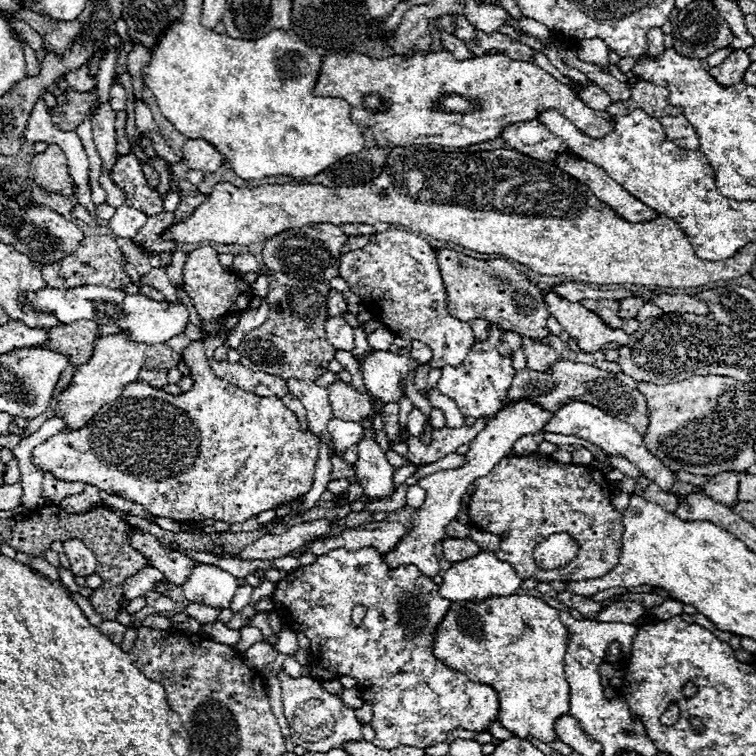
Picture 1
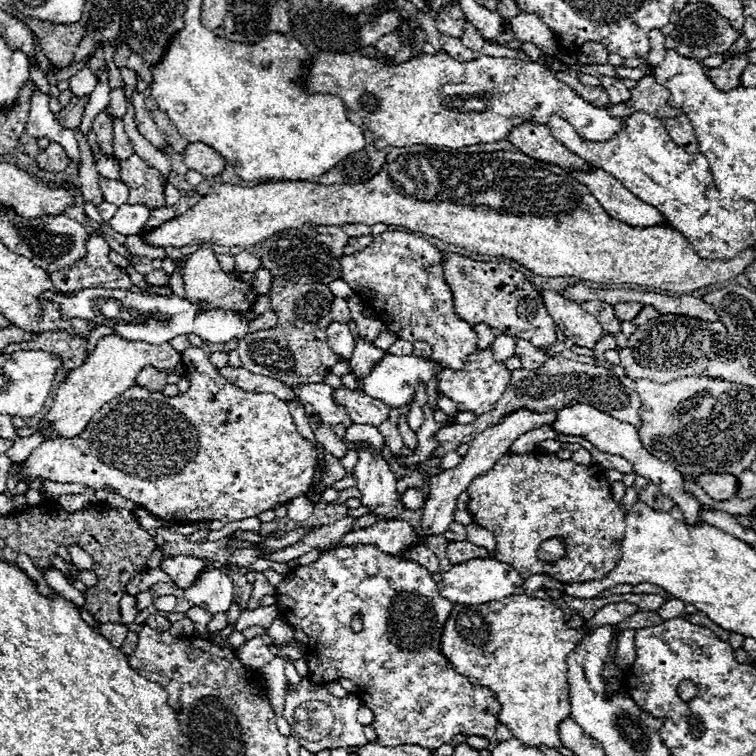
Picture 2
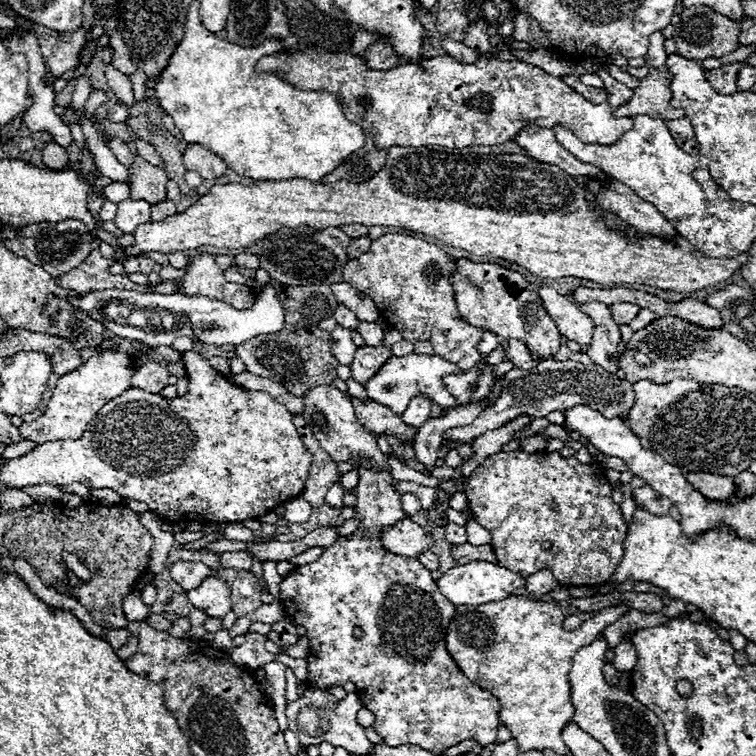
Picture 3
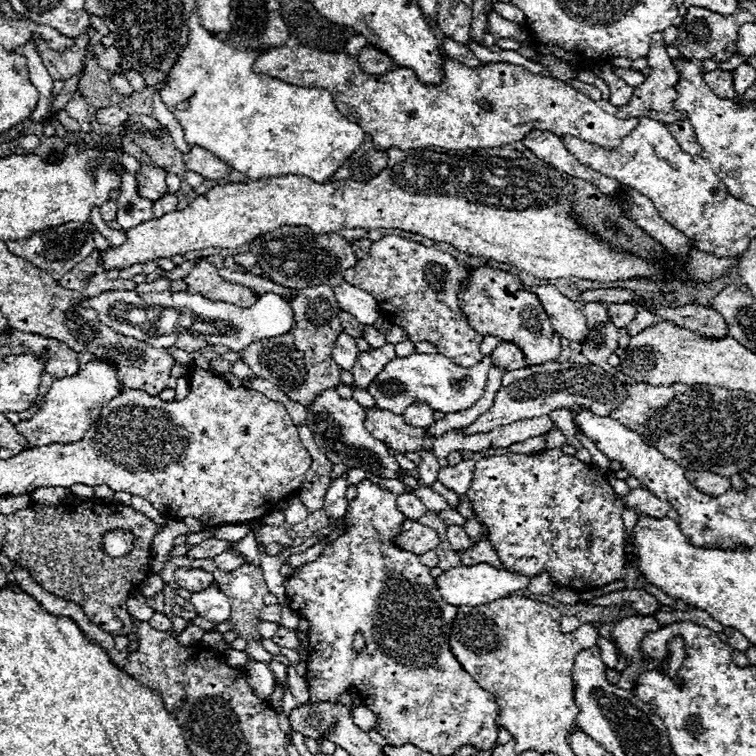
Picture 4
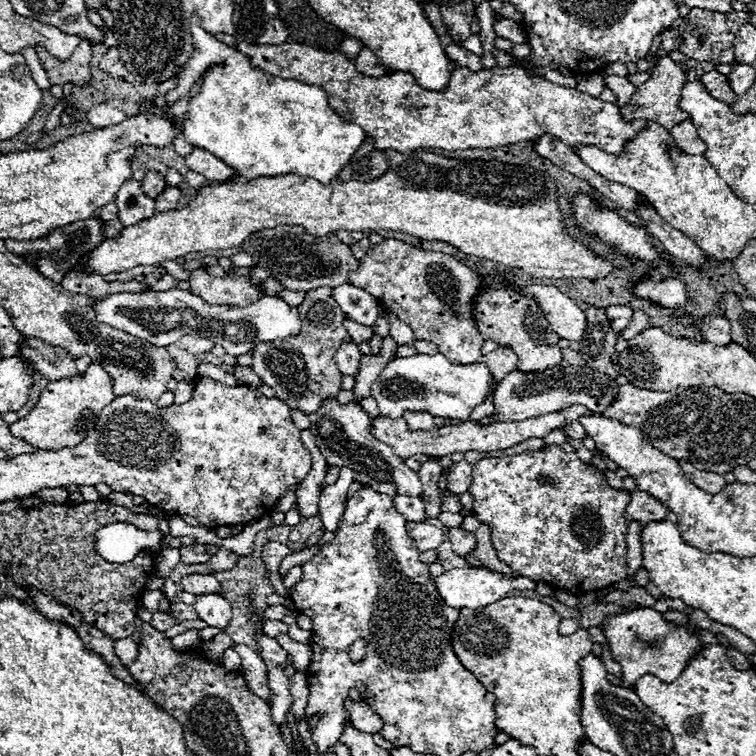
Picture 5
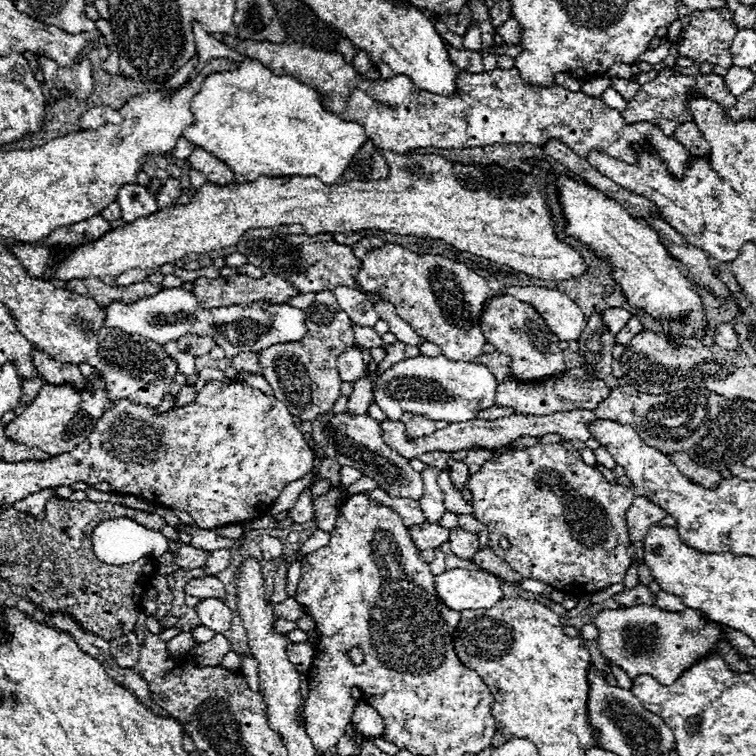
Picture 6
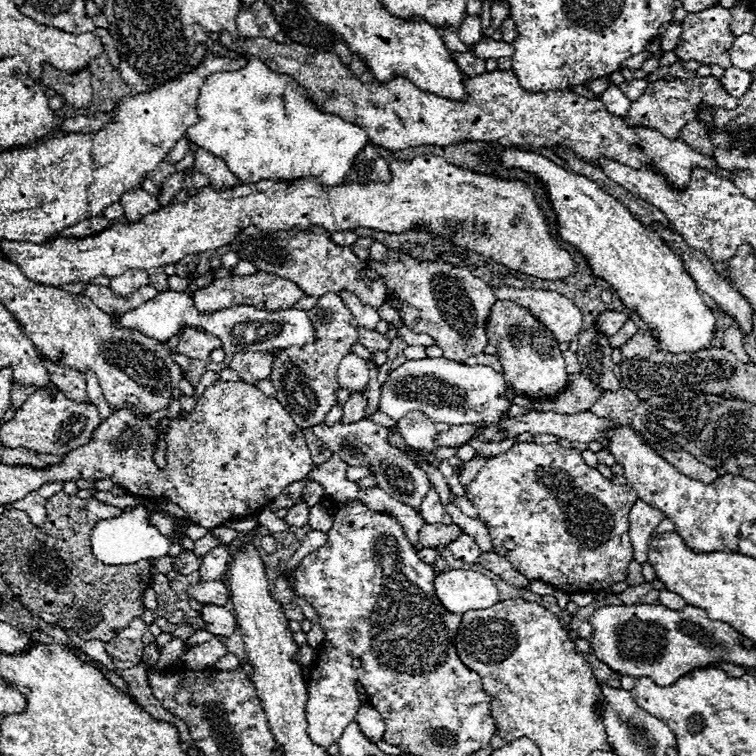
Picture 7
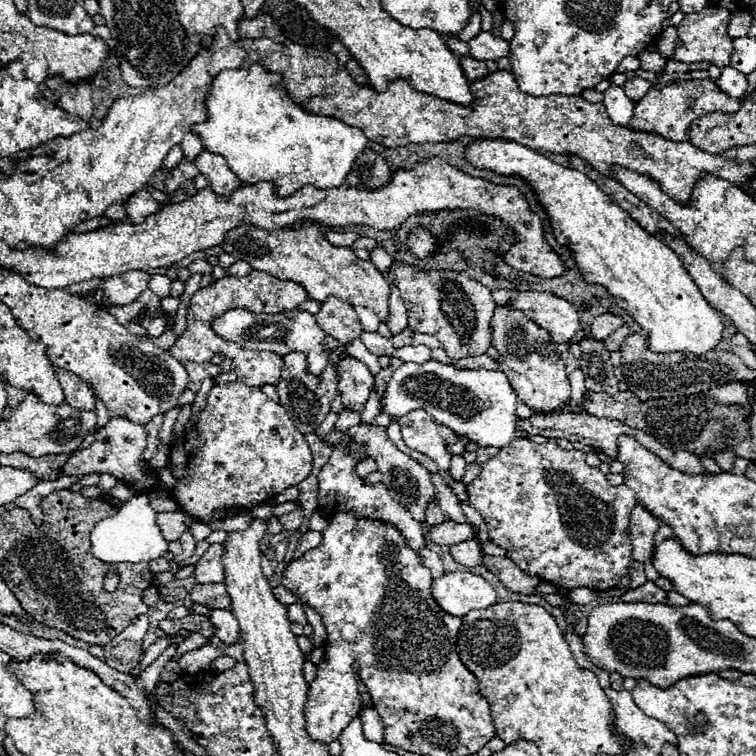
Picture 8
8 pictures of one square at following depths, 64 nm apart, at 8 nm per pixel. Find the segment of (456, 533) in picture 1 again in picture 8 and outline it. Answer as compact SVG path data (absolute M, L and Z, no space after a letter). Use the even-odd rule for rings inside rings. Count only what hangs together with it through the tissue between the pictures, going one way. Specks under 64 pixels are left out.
M476 540L450 546L450 554L458 564L464 564L464 566L480 566L480 560L482 560L482 552Z

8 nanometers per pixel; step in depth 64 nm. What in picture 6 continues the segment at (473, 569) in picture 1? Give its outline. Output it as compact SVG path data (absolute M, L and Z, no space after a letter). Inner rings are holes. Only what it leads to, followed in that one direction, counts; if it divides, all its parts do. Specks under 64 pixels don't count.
M454 568L436 576L436 592L450 610L492 608L502 598L500 582L484 570ZM528 578L522 580L520 588L526 590L526 592L532 592L532 594L550 594L550 592L554 590L552 586L544 584L544 582L540 582L540 580L528 580Z

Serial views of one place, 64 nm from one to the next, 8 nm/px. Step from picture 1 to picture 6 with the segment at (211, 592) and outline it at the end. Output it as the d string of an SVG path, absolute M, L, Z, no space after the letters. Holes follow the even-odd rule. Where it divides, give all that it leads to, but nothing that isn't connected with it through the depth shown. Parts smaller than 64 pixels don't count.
M206 598L206 600L202 600L202 602L196 606L196 612L198 612L198 616L200 616L200 622L202 622L206 628L214 630L216 634L224 634L224 632L230 630L230 626L232 626L232 610L230 610L224 602L220 602L220 600L216 600L216 598Z

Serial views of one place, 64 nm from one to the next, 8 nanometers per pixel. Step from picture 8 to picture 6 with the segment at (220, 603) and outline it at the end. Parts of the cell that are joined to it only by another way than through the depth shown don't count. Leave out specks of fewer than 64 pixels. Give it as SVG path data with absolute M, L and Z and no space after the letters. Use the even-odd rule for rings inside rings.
M204 576L204 578L194 578L184 586L188 596L196 596L200 600L206 598L218 598L222 602L226 602L226 590L224 584L216 578L216 576Z

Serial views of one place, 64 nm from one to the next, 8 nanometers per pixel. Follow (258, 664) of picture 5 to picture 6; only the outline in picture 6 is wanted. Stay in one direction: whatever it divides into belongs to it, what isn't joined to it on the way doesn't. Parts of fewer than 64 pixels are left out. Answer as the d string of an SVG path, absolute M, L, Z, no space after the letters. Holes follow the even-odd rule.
M242 656L242 666L240 666L240 672L244 674L246 682L250 688L254 688L258 692L258 668L256 668L256 660L252 656Z

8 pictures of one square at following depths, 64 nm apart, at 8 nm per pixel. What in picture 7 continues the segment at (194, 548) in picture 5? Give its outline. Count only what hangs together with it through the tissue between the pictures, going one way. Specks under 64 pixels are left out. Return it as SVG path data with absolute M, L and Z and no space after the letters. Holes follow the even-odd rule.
M184 550L180 556L174 558L174 568L176 568L178 574L188 576L188 574L192 574L194 570L200 568L200 562L202 562L202 558L196 558L192 552L186 552L186 550Z

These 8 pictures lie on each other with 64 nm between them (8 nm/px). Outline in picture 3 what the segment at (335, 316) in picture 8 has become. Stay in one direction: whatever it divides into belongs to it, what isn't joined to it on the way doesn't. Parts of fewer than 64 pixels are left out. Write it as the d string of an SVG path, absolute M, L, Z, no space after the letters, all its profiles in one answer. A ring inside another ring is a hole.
M274 284L274 286L278 288L278 298L282 298L282 302L286 302L286 330L282 330L278 334L264 334L264 336L252 338L250 342L236 348L236 356L246 364L246 370L250 374L270 378L270 380L282 384L290 394L304 398L306 390L316 388L316 386L328 386L336 378L338 362L330 352L330 340L332 340L332 330L338 326L338 322L334 318L334 310L338 308L338 302L336 302L330 286L326 286L326 284L320 284L320 286Z

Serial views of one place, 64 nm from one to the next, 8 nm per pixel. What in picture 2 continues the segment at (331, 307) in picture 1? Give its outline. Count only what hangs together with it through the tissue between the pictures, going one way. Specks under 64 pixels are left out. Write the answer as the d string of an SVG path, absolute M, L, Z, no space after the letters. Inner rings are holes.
M334 298L332 302L332 310L330 310L330 316L336 320L336 322L352 322L352 314L350 314L350 308L346 304L346 300L342 298Z

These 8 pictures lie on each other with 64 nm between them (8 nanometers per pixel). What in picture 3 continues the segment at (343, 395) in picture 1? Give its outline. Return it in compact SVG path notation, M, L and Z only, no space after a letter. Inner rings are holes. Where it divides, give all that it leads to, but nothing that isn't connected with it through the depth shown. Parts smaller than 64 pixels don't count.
M352 398L352 402L354 402L356 414L358 414L358 420L362 422L362 426L366 426L366 430L374 432L376 436L394 434L406 446L414 444L418 430L412 426L406 426L398 414L394 414L392 410L388 410L386 406L378 404L374 400L362 402L358 398Z

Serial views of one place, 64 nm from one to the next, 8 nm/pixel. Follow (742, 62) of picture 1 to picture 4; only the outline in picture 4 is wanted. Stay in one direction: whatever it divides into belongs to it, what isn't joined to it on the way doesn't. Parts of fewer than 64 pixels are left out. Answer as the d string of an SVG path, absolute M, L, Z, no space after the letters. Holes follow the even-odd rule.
M712 70L704 74L704 82L714 90L716 96L720 98L736 98L734 84L732 84L732 72L724 70Z

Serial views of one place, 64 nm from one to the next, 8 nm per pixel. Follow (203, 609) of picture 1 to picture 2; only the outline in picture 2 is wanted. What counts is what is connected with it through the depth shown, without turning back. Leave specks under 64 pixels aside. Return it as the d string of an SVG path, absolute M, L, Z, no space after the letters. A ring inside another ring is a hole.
M192 606L192 608L186 612L186 618L190 618L190 620L194 622L196 634L198 634L198 636L204 636L204 634L206 634L206 624L210 622L212 614L210 614L210 612L206 612L206 610L202 610L202 608Z

